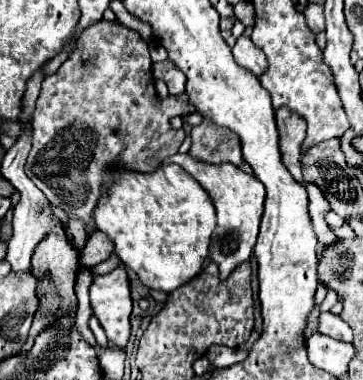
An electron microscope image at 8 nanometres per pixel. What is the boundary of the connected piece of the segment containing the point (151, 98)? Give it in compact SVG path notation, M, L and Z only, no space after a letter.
M101 19L79 35L75 51L57 69L57 73L43 79L33 111L33 147L25 163L25 173L45 193L51 205L93 225L93 209L101 195L103 183L101 169L109 163L125 163L125 167L145 173L157 169L165 157L177 153L185 139L183 129L175 131L169 125L169 119L173 115L185 115L193 111L195 107L189 101L159 101L153 85L147 41L119 21Z

